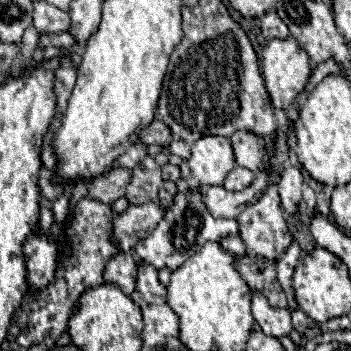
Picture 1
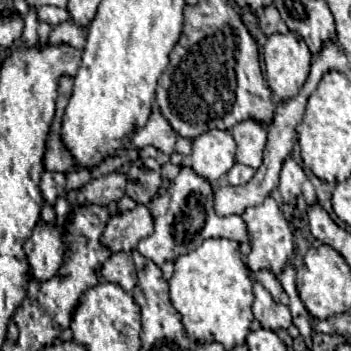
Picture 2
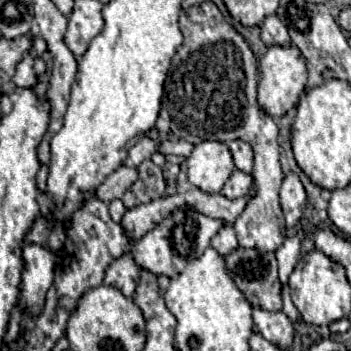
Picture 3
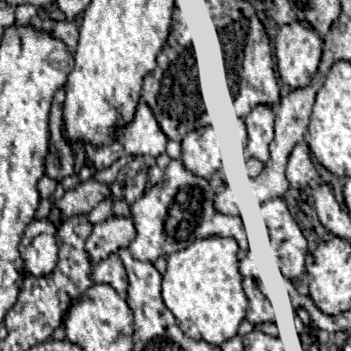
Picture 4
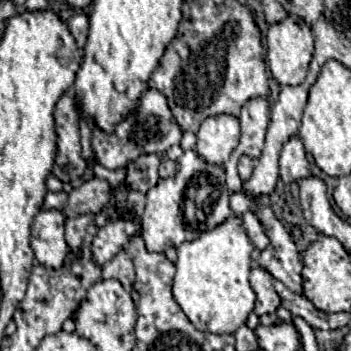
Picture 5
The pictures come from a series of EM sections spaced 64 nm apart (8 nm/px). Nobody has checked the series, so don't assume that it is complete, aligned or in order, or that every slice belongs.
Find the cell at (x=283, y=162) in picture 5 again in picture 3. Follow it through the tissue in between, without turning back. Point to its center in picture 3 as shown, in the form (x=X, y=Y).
(x=293, y=195)

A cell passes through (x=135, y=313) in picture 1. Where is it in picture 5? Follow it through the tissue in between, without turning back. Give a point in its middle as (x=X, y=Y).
(x=108, y=318)

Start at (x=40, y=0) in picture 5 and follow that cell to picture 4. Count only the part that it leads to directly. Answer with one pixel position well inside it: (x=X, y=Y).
(x=24, y=13)

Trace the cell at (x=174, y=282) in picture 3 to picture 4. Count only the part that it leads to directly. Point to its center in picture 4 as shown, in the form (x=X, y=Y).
(x=202, y=288)

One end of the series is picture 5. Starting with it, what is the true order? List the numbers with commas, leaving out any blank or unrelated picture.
5, 4, 2, 1, 3

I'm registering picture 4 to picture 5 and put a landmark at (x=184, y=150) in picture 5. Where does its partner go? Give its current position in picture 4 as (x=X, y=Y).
(x=172, y=154)

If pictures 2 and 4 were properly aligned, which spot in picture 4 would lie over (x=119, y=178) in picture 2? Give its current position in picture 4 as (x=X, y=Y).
(x=108, y=182)

